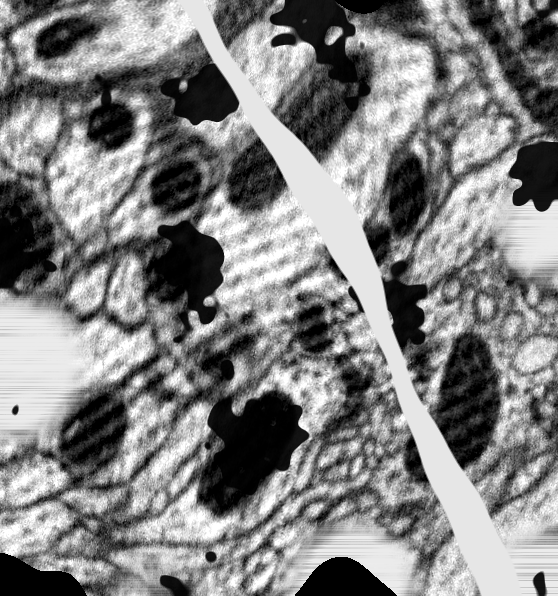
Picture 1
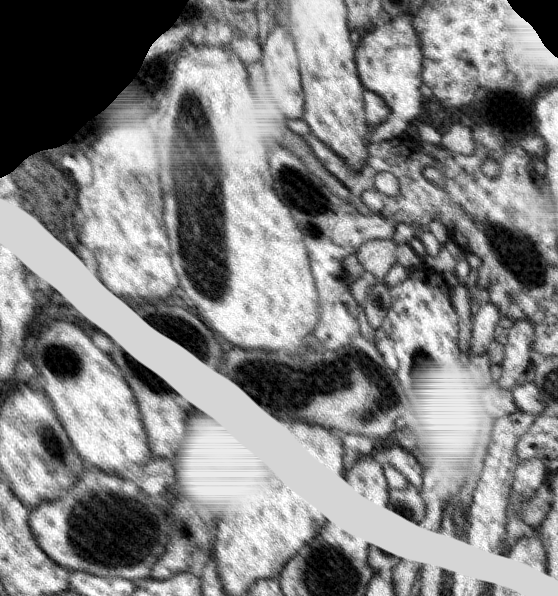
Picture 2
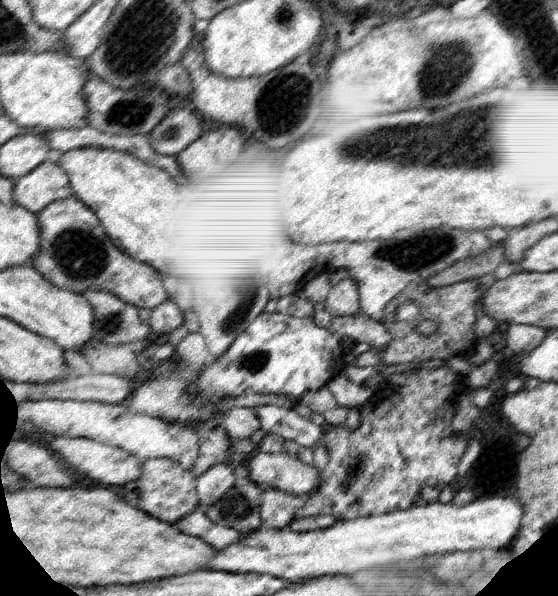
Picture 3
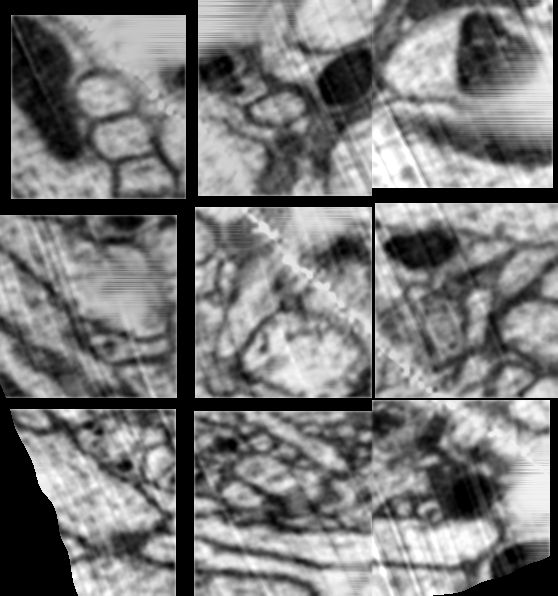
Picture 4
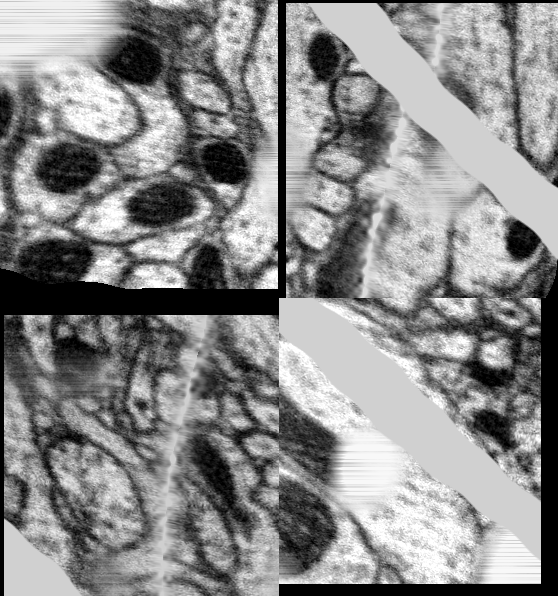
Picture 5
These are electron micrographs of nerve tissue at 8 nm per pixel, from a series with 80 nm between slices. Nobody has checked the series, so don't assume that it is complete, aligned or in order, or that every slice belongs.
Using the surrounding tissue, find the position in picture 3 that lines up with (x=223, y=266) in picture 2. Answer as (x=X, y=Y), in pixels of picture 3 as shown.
(x=367, y=165)

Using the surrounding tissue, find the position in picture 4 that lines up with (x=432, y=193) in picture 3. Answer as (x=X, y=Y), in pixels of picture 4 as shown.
(x=446, y=178)

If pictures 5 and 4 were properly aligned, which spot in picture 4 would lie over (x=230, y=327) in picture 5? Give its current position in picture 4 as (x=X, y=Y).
(x=311, y=556)

